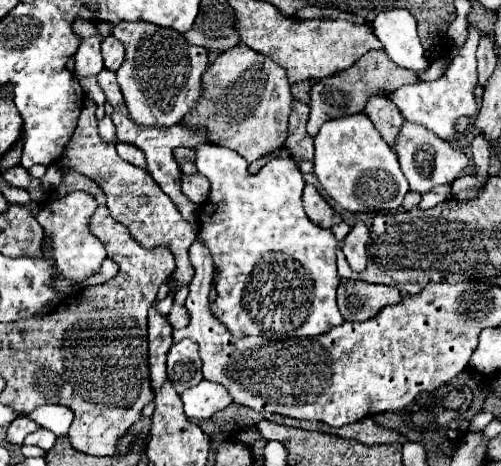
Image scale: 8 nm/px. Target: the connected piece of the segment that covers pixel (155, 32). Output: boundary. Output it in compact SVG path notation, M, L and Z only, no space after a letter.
M120 23L112 29L112 35L126 47L126 61L116 75L130 117L144 127L178 125L202 93L200 77L208 67L206 49L188 43L184 35L174 29L160 29L158 25Z

